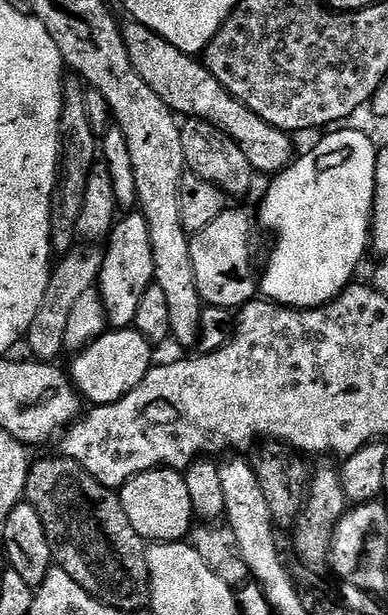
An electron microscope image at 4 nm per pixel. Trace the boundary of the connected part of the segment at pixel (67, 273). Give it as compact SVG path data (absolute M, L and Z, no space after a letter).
M86 244L81 248L75 248L57 259L50 272L48 292L44 292L44 304L40 304L33 311L34 319L26 330L26 346L39 362L53 363L58 360L54 358L64 354L64 331L68 328L68 316L72 316L72 307L76 300L80 300L80 296L84 296L84 292L95 289L102 271L103 251L94 244Z

